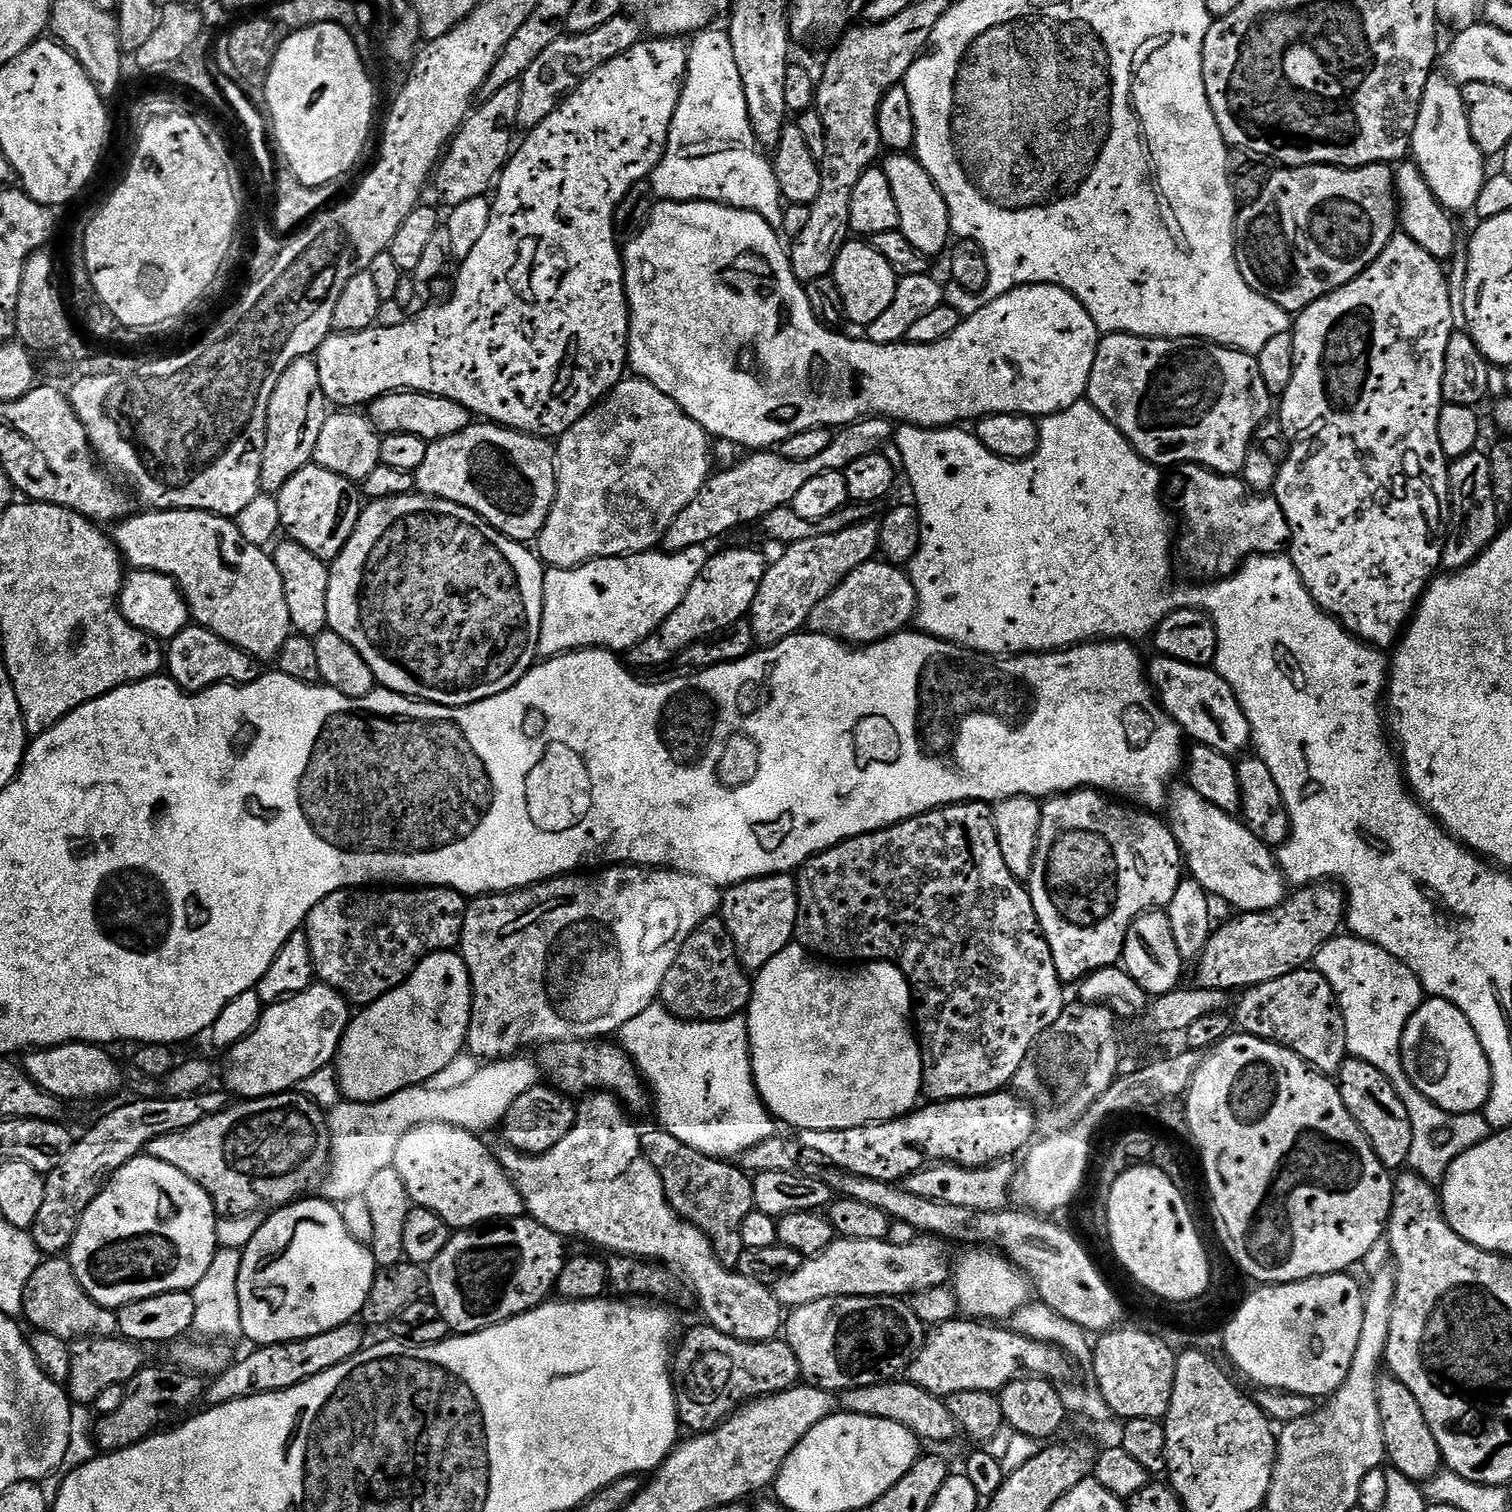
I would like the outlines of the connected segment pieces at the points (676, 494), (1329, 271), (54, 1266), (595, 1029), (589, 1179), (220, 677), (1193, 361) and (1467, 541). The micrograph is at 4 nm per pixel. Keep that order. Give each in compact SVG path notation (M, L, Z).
M639 378L621 380L599 404L595 404L581 420L574 422L574 426L570 426L570 430L566 430L555 445L556 497L554 498L554 506L550 506L550 514L546 518L546 524L542 526L540 535L534 541L535 551L541 561L548 568L577 568L578 565L591 560L614 558L615 556L633 556L639 552L651 552L659 549L664 543L666 530L670 530L670 526L674 526L674 520L678 518L678 514L682 514L682 510L686 510L686 506L690 506L690 502L698 494L698 490L702 490L702 486L709 478L708 452L710 456L710 444L708 448L708 443L710 443L710 437L704 428L698 426L698 422L694 422L694 418L690 418L682 411L678 402L674 402L666 394L662 394L662 390L658 390L658 386Z
M1315 164L1301 168L1277 167L1258 198L1236 213L1236 257L1246 286L1258 290L1289 314L1298 314L1326 294L1346 286L1382 254L1398 228L1394 172L1389 165L1335 168Z
M48 1258L30 1274L30 1282L26 1282L24 1291L23 1319L28 1319L37 1332L54 1334L54 1338L62 1338L69 1342L89 1340L90 1338L106 1338L119 1333L118 1318L111 1308L104 1308L78 1282L72 1269L72 1261L68 1258Z
M626 864L623 866L608 866L603 869L601 876L591 880L588 874L569 874L557 876L555 880L541 880L529 888L517 888L510 892L493 892L475 897L465 907L464 925L460 935L458 951L464 958L468 973L472 979L472 1013L468 1023L467 1051L477 1056L477 1061L506 1060L515 1056L521 1050L528 1050L531 1044L547 1045L549 1042L571 1042L583 1040L595 1041L597 1038L608 1038L611 1034L619 1033L630 1018L638 1018L642 1010L657 1003L662 978L666 978L666 970L674 966L674 958L678 958L678 950L698 930L702 922L713 919L719 913L722 903L722 892L719 887L706 878L698 878L689 872L673 872L667 868L649 868Z
M612 1093L588 1094L579 1101L575 1126L568 1131L566 1138L562 1138L562 1142L558 1142L558 1146L541 1156L501 1147L499 1162L518 1190L525 1213L542 1226L557 1232L561 1238L573 1236L596 1248L605 1248L608 1254L634 1256L638 1260L655 1262L667 1268L669 1273L685 1276L700 1299L700 1308L708 1319L705 1321L722 1334L745 1340L748 1344L777 1339L782 1332L782 1306L776 1301L775 1291L769 1285L750 1282L750 1278L724 1267L719 1255L714 1254L714 1245L708 1235L688 1221L681 1220L669 1206L660 1175L640 1149L641 1129L635 1128L627 1115L624 1105Z
M189 626L167 641L166 672L178 687L195 694L218 684L253 684L262 674L262 664L249 652L218 638L218 634L199 626Z
M1110 332L1100 337L1100 345L1094 354L1094 370L1090 370L1090 382L1086 393L1088 403L1095 406L1098 414L1106 418L1128 439L1132 449L1143 460L1148 460L1161 470L1171 469L1181 464L1198 464L1210 472L1222 476L1234 476L1244 471L1246 450L1250 450L1250 442L1258 430L1258 426L1269 419L1274 408L1274 398L1266 390L1266 382L1262 382L1262 370L1258 370L1258 362L1251 352L1240 352L1236 348L1225 348L1222 344L1214 344L1211 340L1195 340L1194 338L1178 338L1163 340L1153 336L1135 336L1125 332Z
M1473 450L1449 463L1448 499L1452 501L1452 522L1448 526L1440 563L1443 571L1451 574L1459 572L1467 564L1473 564L1502 531L1502 508L1494 494L1487 451Z

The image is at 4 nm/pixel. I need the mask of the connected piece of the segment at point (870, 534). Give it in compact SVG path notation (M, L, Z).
M875 519L864 520L838 534L826 534L822 538L806 538L806 542L789 544L776 561L764 570L762 586L752 603L750 623L756 643L771 646L794 636L807 625L810 614L822 598L829 596L858 566L873 559L879 553L880 525Z

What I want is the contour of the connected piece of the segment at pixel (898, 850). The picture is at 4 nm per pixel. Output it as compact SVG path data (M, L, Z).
M965 802L924 812L900 824L891 824L889 828L880 828L876 832L867 832L864 836L855 836L835 844L809 860L798 870L796 876L798 890L798 918L796 919L795 943L820 958L832 962L875 962L886 960L896 964L912 988L914 1005L914 1028L920 1041L920 1053L924 1063L923 1095L929 1101L962 1100L966 1096L989 1096L992 1092L1007 1089L1018 1074L1018 1066L1032 1049L1032 1044L1042 1030L1058 1022L1066 1003L1065 985L1058 978L1050 946L1040 933L1040 923L1034 914L1032 899L1027 887L1010 874L1002 850L998 846L998 834L994 830L992 810L984 802Z

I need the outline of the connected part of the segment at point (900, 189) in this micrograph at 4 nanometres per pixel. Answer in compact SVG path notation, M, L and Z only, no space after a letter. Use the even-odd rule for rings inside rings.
M892 154L883 161L882 167L890 182L890 190L894 190L894 202L898 206L898 229L906 234L910 246L929 258L936 258L940 251L947 249L952 236L950 214L938 186L926 174L919 160L912 154Z

